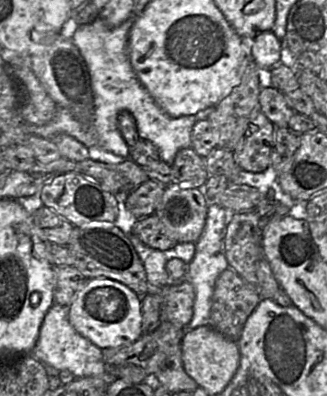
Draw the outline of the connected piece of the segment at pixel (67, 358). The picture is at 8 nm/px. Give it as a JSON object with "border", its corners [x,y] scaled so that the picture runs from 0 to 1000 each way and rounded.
{"border":[[[162,768],[141,790],[122,826],[116,859],[95,896],[174,934],[208,934],[232,955],[336,949],[333,924],[318,914],[312,884],[239,841],[211,811],[211,775]]]}

